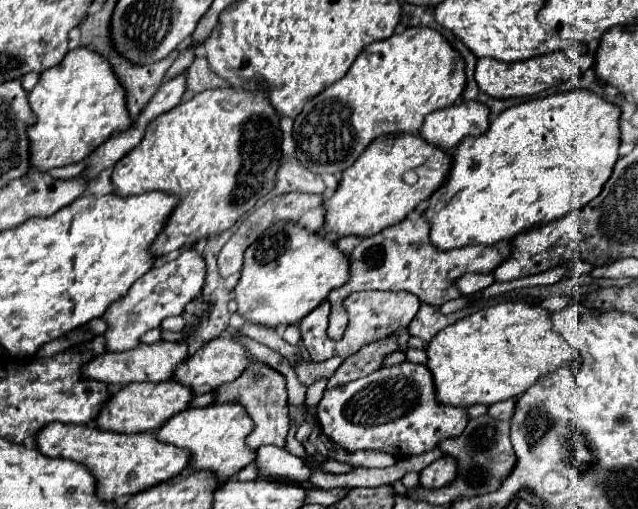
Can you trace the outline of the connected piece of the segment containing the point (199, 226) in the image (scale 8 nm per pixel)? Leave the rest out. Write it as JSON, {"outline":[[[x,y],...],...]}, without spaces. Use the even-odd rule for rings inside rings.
{"outline":[[[206,89],[148,123],[140,145],[114,167],[114,193],[126,197],[164,191],[180,197],[168,225],[152,245],[156,255],[168,255],[186,243],[226,231],[250,211],[274,187],[280,147],[280,115],[270,105],[266,89]]]}

